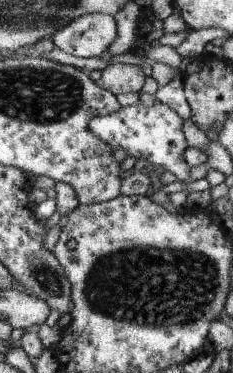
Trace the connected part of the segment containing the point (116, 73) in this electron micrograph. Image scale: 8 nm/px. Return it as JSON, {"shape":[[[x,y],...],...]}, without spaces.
{"shape":[[[123,63],[108,64],[100,72],[101,87],[115,96],[120,93],[139,93],[144,77],[139,66]]]}

